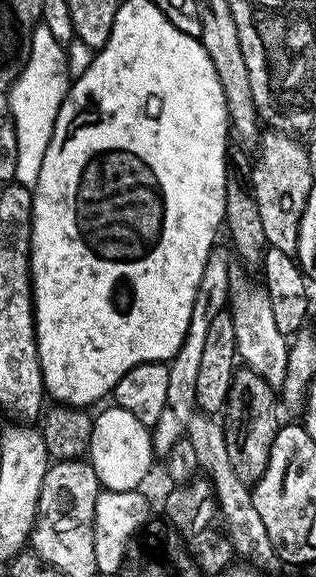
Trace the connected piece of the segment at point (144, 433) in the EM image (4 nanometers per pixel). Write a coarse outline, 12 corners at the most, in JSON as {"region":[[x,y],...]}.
{"region":[[130,410],[95,413],[86,453],[109,492],[135,492],[152,433]]}

